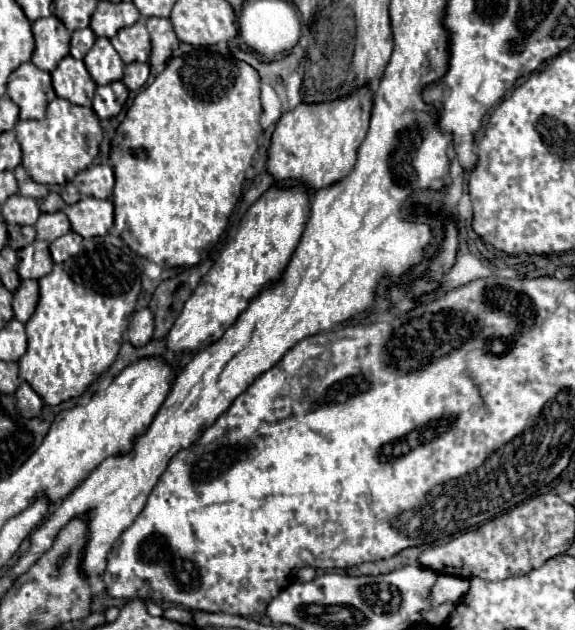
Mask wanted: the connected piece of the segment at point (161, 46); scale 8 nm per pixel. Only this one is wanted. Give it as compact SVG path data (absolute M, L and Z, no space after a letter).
M146 18L146 28L150 32L150 38L152 38L152 54L150 54L150 66L158 68L162 64L166 64L174 50L178 48L180 40L176 38L174 30L172 30L172 22L170 18Z

